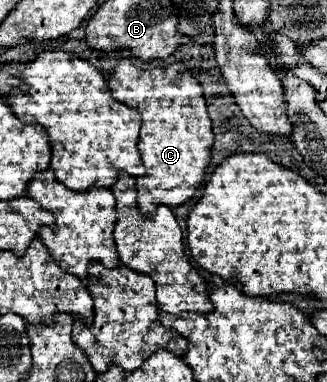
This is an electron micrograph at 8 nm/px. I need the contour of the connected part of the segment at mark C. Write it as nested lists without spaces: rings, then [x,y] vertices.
[[[121,58],[109,80],[109,90],[117,102],[137,108],[143,116],[139,152],[147,174],[137,178],[141,214],[153,214],[159,204],[175,208],[189,202],[205,178],[213,148],[213,130],[201,84],[185,66],[183,72],[175,68],[141,70],[131,60]]]

